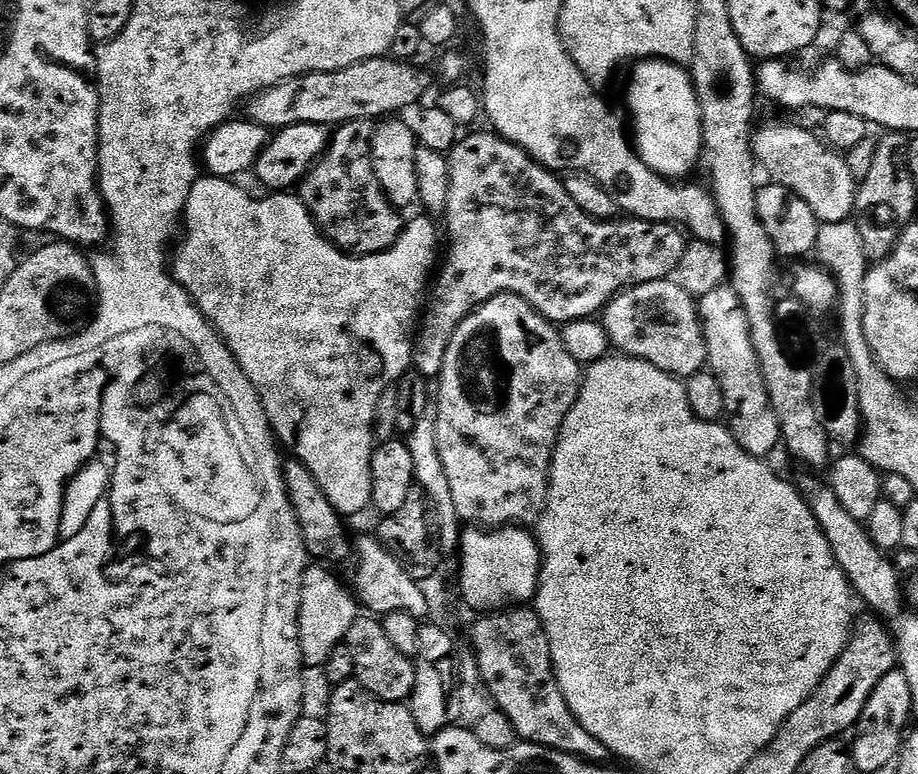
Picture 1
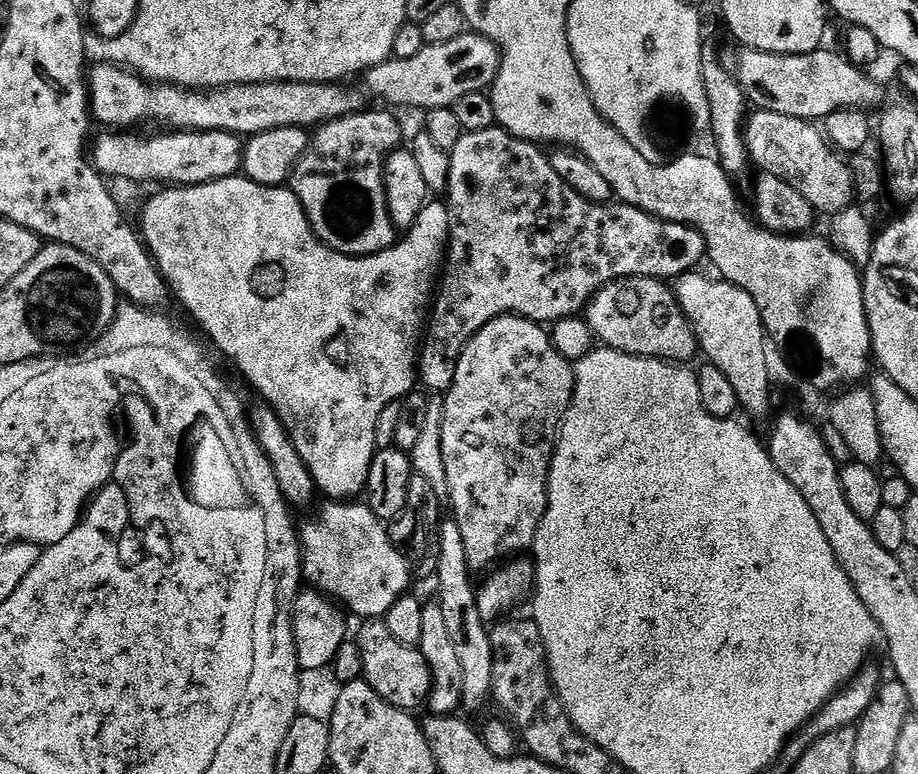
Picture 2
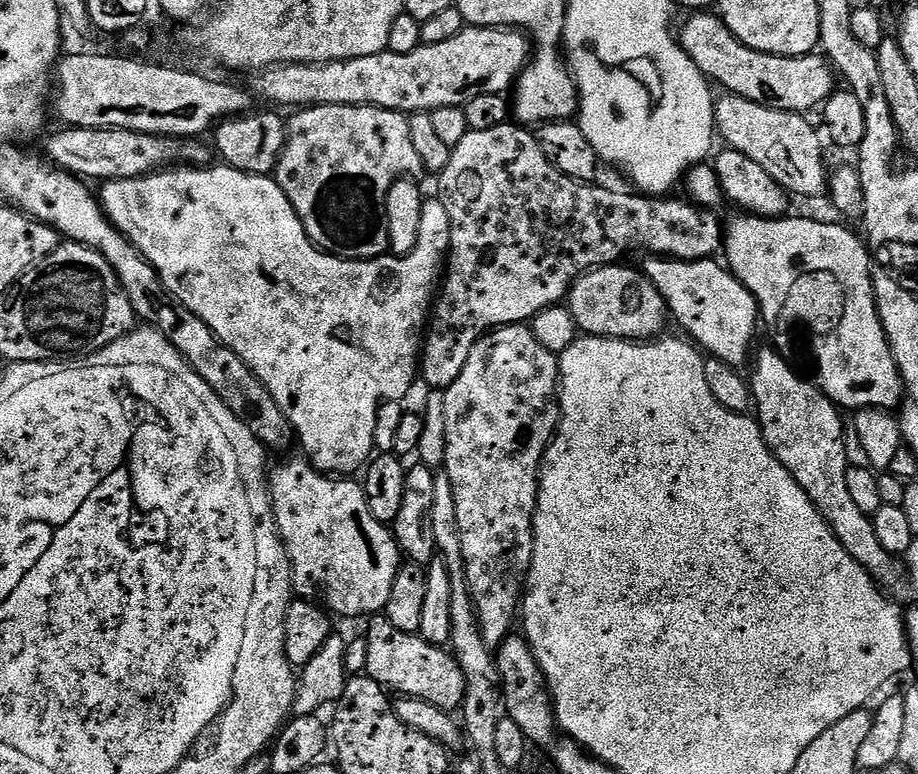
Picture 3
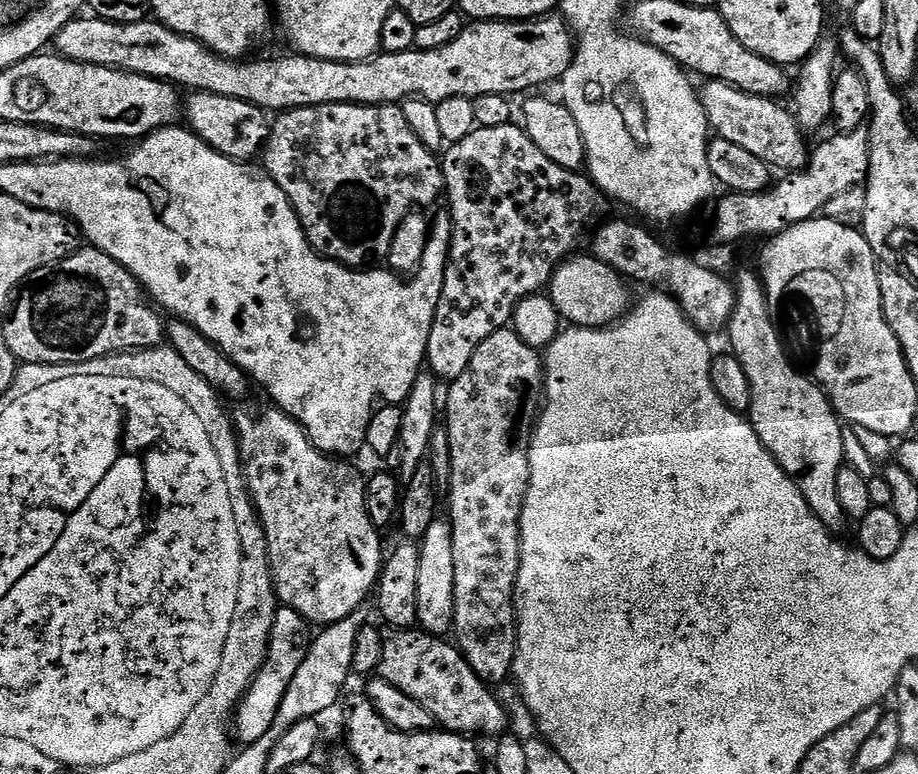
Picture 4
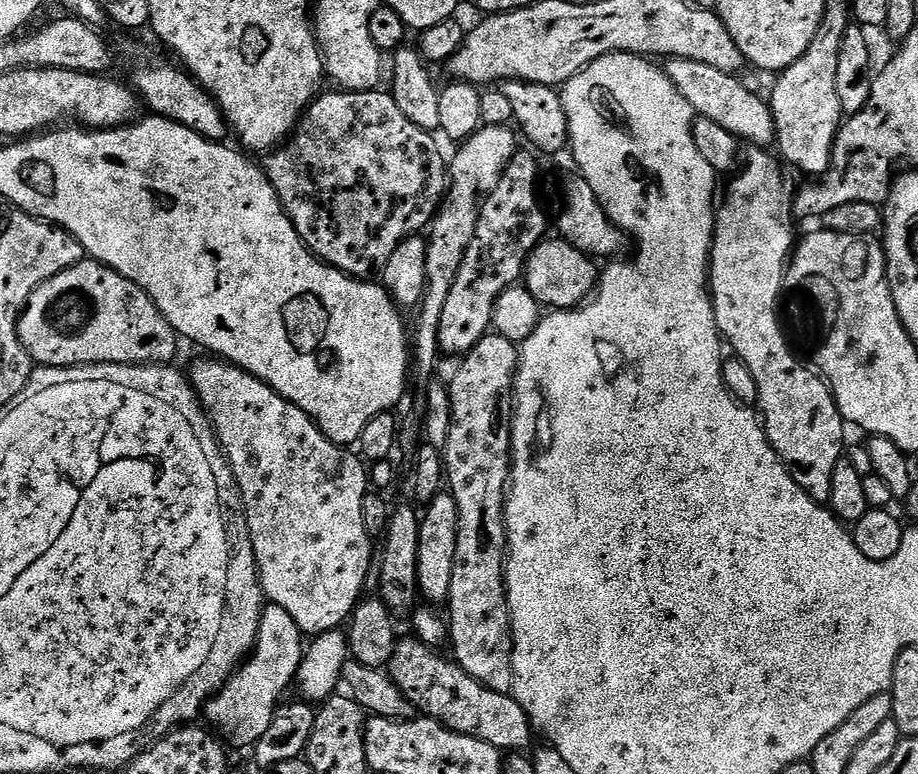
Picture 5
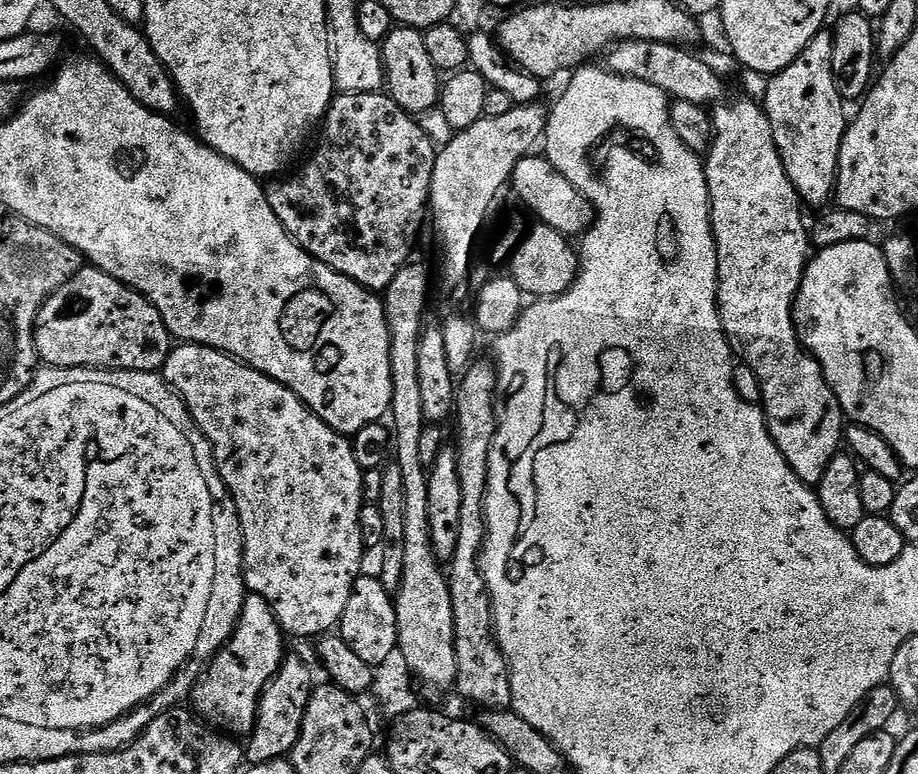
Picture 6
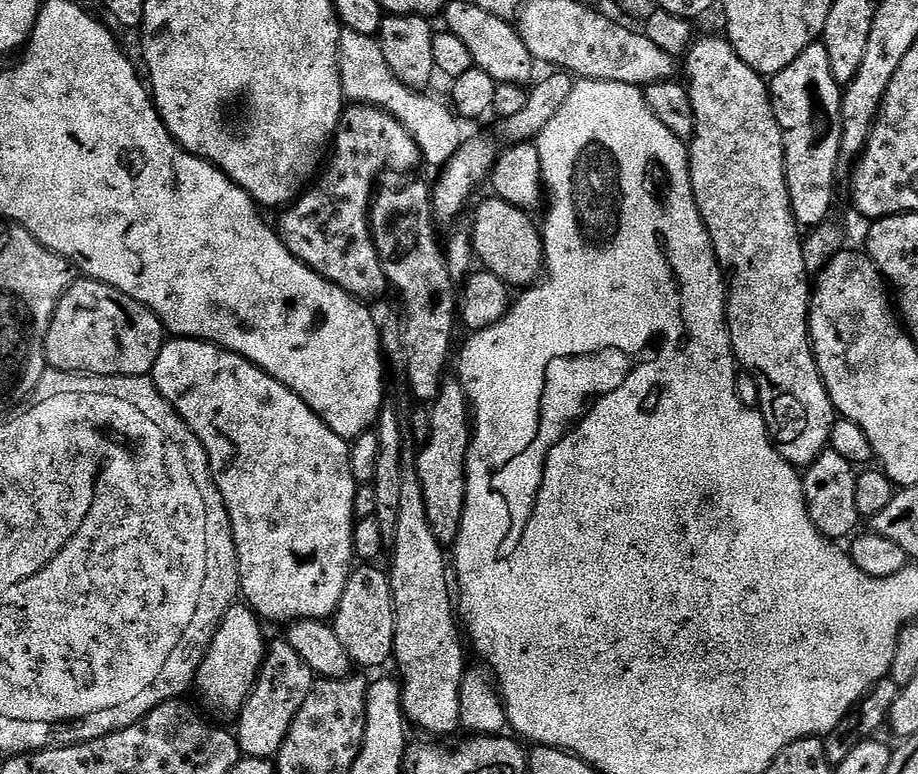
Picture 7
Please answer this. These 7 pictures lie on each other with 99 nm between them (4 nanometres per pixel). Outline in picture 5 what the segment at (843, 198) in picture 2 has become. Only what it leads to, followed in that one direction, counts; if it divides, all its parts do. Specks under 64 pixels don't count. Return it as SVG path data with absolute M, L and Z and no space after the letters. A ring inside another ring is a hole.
M671 58L663 61L662 67L664 73L674 82L674 86L678 86L678 94L682 94L682 98L686 98L686 102L690 102L693 113L697 117L705 116L714 122L718 122L718 126L722 126L722 130L726 130L737 140L747 142L752 146L768 146L776 139L776 123L772 117L772 109L769 101L764 100L760 96L755 96L742 81L731 72L723 72L722 70L714 70L714 66L706 66L702 62L690 62L686 58Z

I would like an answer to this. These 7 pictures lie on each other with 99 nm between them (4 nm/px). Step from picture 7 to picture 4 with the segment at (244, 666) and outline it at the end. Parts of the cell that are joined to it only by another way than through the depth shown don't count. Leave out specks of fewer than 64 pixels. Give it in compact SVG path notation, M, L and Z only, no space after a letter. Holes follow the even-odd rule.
M277 607L273 628L269 632L268 652L265 654L264 664L252 680L248 691L239 700L234 713L234 736L241 740L241 745L252 744L270 730L278 708L290 686L291 679L297 673L302 662L306 660L314 637L313 625L308 623L298 610L293 608Z

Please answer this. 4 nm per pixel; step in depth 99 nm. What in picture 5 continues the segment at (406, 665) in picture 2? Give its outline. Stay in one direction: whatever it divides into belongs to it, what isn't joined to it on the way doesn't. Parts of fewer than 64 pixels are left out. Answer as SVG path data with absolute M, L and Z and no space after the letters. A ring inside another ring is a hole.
M415 635L397 639L394 654L386 665L392 681L402 690L402 694L416 708L417 713L427 719L436 720L444 727L470 738L490 742L490 746L504 754L520 754L534 737L534 729L526 710L507 692L495 692L482 682L470 678L455 659L446 657L433 645L424 644Z

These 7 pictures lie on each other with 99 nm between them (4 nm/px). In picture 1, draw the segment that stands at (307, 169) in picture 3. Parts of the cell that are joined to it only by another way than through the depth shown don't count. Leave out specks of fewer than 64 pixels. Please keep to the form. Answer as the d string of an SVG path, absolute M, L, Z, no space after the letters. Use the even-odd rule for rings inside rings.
M355 120L339 125L331 133L330 147L323 157L312 166L312 171L304 177L298 188L298 195L308 212L315 220L320 231L342 252L354 256L373 256L393 248L396 240L404 231L405 217L388 200L382 190L372 165L372 140L376 137L377 125L370 120Z

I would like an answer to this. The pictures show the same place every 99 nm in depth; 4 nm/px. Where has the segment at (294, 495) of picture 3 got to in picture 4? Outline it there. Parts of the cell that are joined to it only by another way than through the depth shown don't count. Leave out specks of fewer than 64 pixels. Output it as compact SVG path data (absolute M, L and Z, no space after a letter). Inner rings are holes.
M275 406L260 413L238 413L234 427L238 456L244 459L242 480L264 529L277 601L285 608L298 610L313 626L330 625L353 614L373 595L386 559L386 548L380 545L381 533L366 514L365 477L360 477L347 459L319 452L300 423Z

